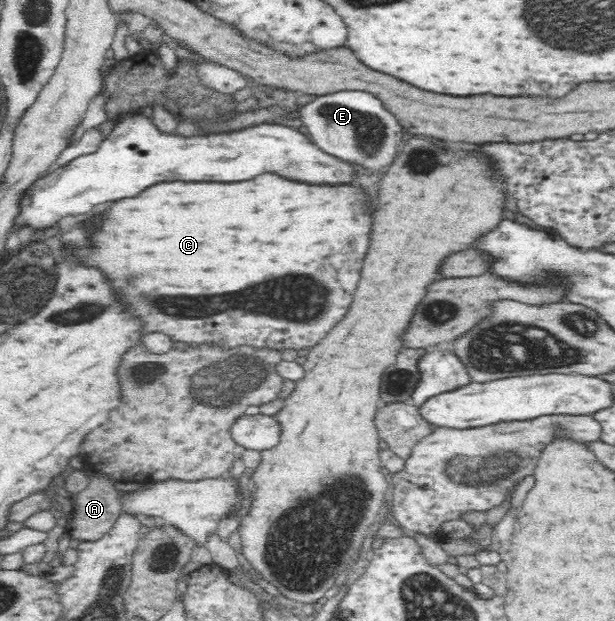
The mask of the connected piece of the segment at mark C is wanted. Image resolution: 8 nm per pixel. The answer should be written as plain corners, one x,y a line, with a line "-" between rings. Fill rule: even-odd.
261,174
245,182
161,182
157,186
147,188
143,194
127,200
115,202
109,212
105,226
95,236
95,252
91,252
85,262
97,264
101,270
105,270
115,286
125,292
125,298
131,302
135,314
139,314
145,320
145,333
163,330
163,334
171,337
173,342
179,341
188,345
197,345
207,341
219,343
226,347
237,345
253,345
254,347
269,347
281,350
303,350
314,347
327,333
347,314
355,284
359,280
359,270
363,266
363,258
369,250
373,232
373,202
369,194
363,192
359,184
309,184
299,180
289,180
277,174
-
129,276
135,276
133,288
127,280
-
343,294
349,294
349,300
343,300
-
149,322
157,322
159,326
151,330

